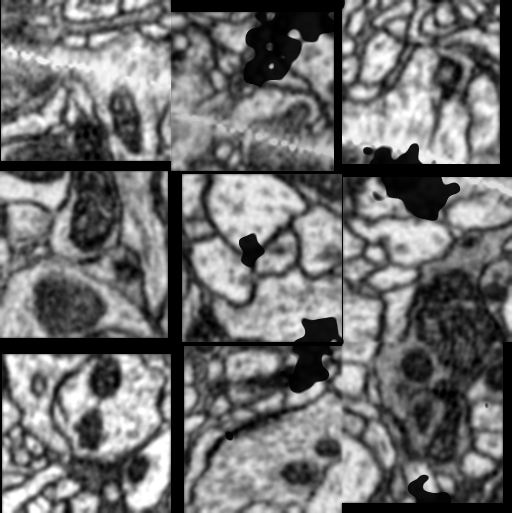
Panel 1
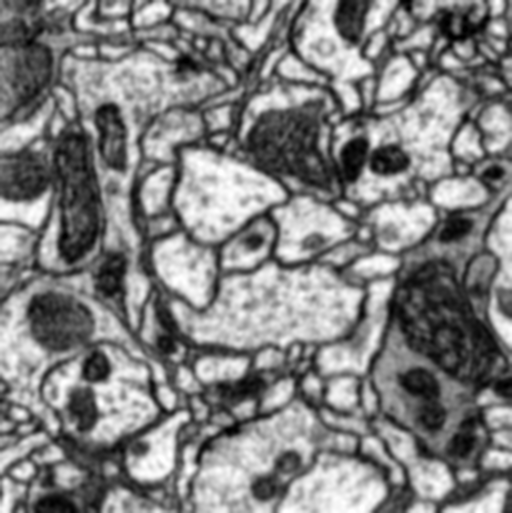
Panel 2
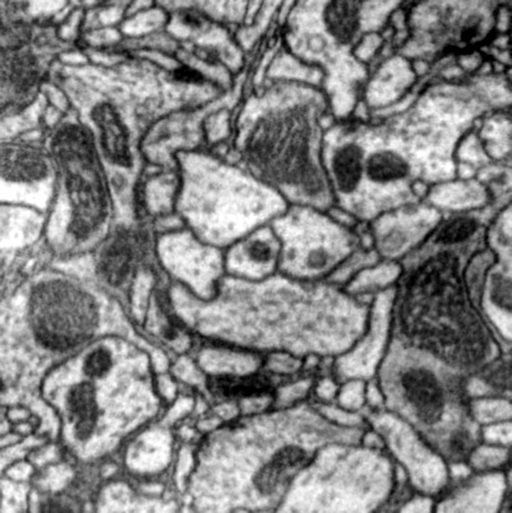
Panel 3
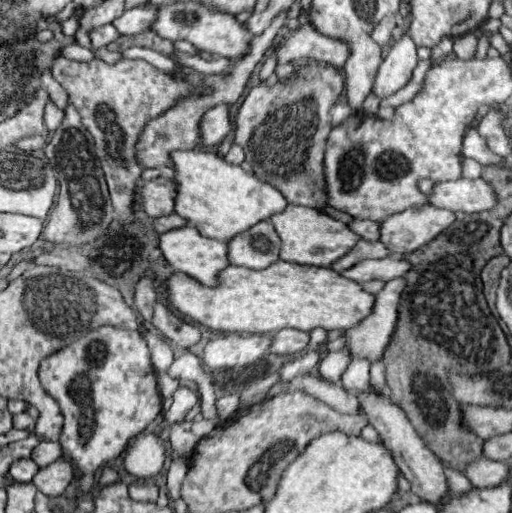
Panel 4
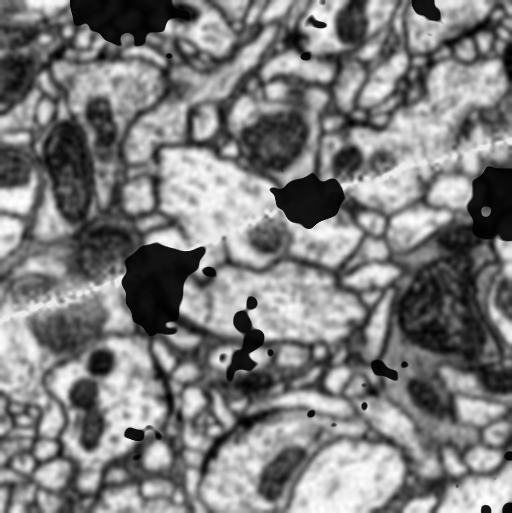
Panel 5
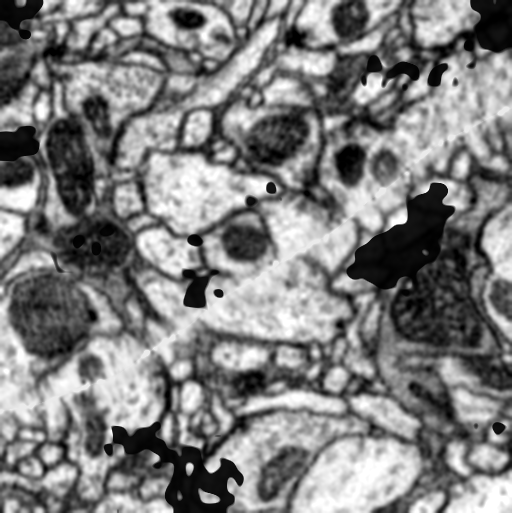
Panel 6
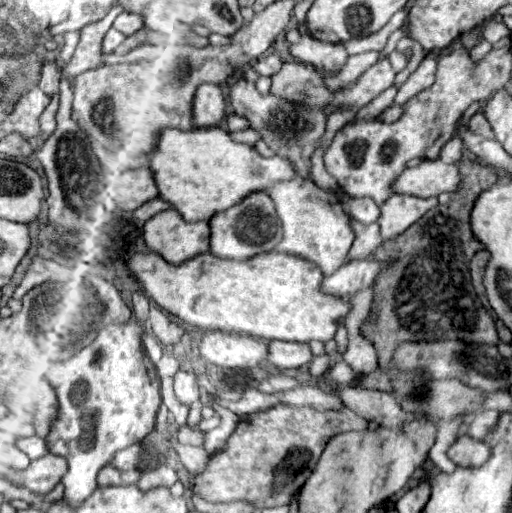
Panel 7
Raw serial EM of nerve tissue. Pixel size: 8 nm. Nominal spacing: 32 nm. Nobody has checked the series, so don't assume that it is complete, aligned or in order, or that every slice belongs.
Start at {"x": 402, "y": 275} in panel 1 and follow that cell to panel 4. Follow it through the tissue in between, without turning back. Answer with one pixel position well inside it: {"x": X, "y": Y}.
{"x": 381, "y": 270}

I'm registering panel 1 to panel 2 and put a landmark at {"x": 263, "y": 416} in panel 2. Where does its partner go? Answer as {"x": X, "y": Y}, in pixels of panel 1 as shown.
{"x": 297, "y": 407}

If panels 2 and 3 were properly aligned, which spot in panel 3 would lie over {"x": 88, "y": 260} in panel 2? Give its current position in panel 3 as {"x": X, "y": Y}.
{"x": 96, "y": 248}

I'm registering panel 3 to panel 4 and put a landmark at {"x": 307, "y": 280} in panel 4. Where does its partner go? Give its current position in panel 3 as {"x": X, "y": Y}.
{"x": 303, "y": 298}

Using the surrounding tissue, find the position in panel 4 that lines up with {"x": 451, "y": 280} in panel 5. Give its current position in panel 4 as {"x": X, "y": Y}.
{"x": 457, "y": 274}

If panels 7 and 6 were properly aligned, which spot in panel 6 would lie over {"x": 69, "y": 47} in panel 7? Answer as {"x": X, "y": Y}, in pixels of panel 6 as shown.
{"x": 59, "y": 37}

